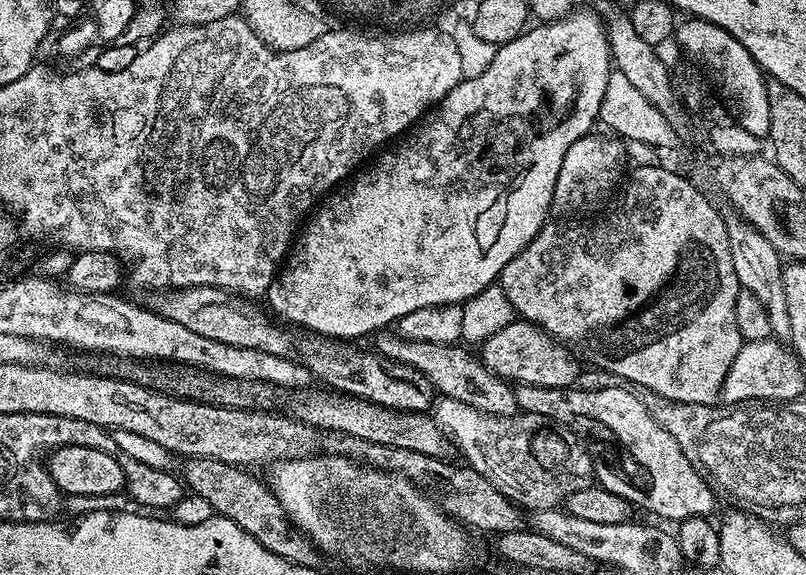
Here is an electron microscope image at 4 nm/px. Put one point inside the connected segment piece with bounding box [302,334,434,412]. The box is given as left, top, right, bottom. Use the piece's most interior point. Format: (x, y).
(348, 370)

